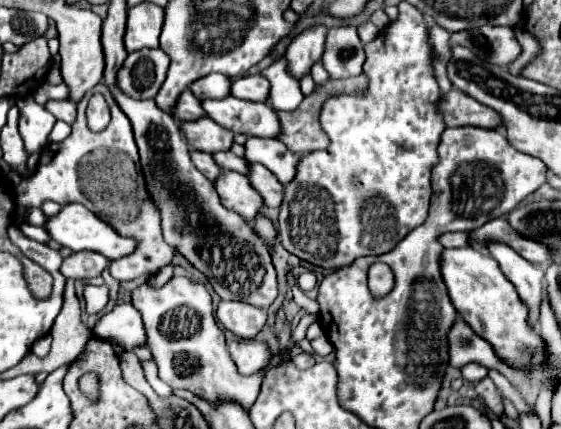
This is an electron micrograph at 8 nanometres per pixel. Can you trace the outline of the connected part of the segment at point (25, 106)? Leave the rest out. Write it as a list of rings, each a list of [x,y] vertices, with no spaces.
[[[22,96],[16,100],[16,106],[20,110],[18,128],[20,136],[24,140],[24,150],[28,154],[40,152],[44,144],[48,142],[48,134],[56,122],[56,118],[40,104],[32,100],[32,96]]]

